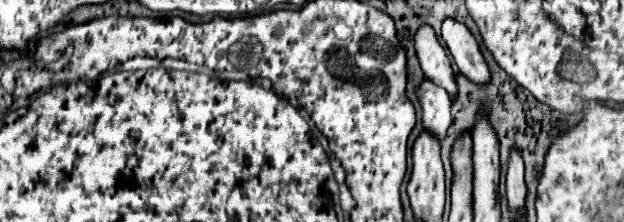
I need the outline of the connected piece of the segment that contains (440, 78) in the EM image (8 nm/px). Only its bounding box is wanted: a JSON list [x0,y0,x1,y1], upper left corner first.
[414,25,456,97]

